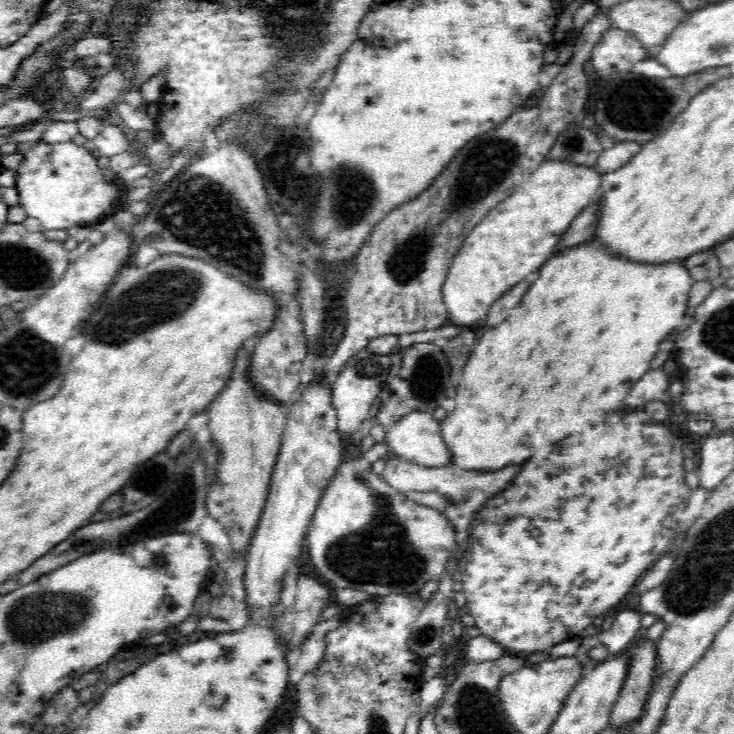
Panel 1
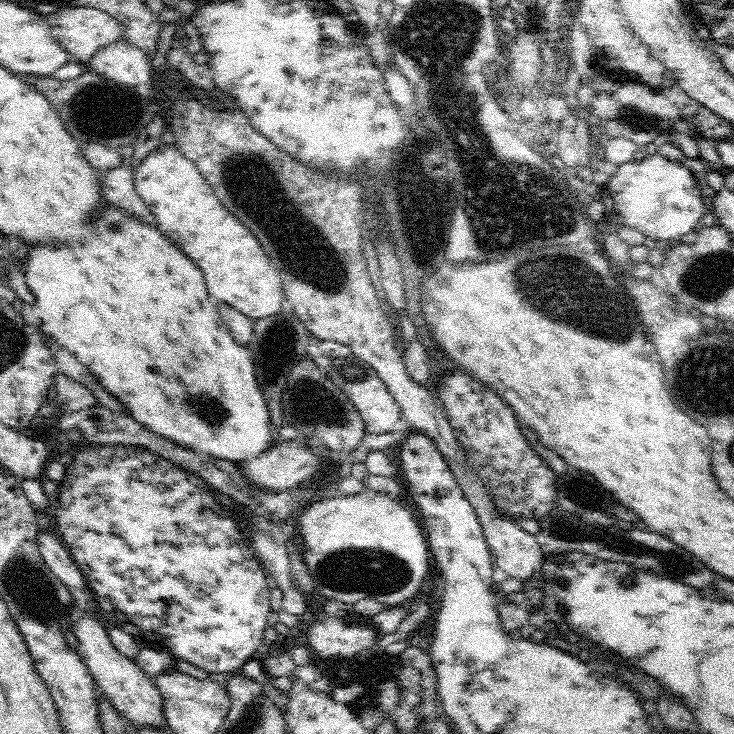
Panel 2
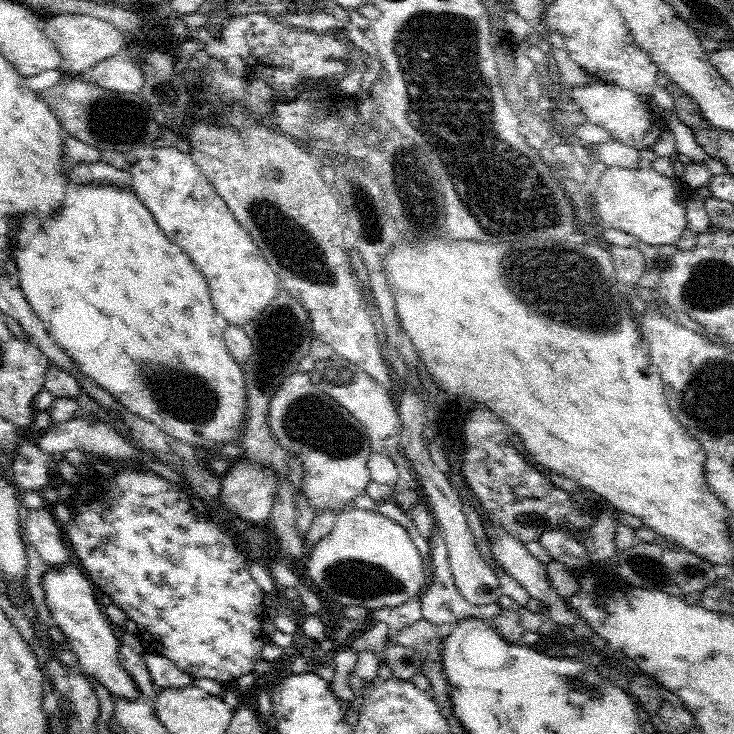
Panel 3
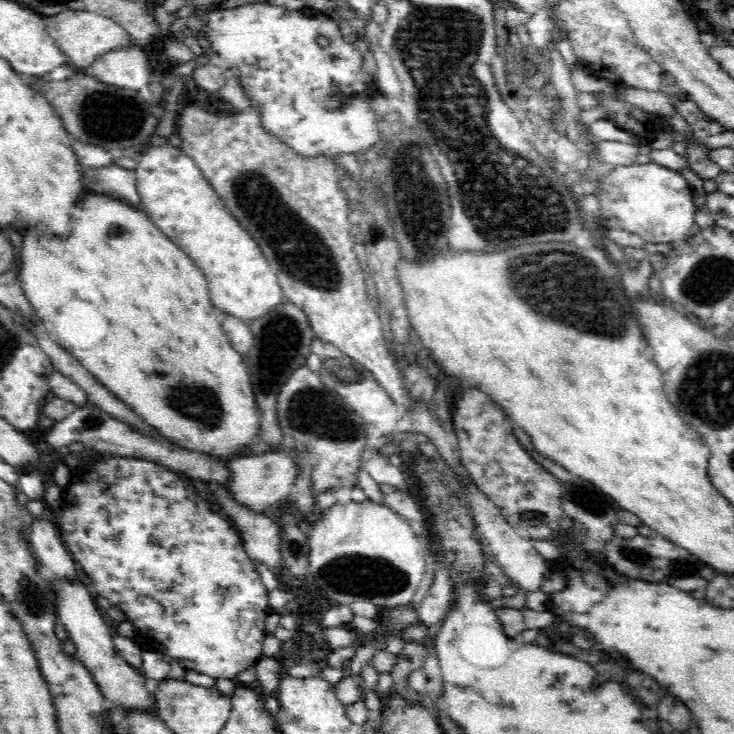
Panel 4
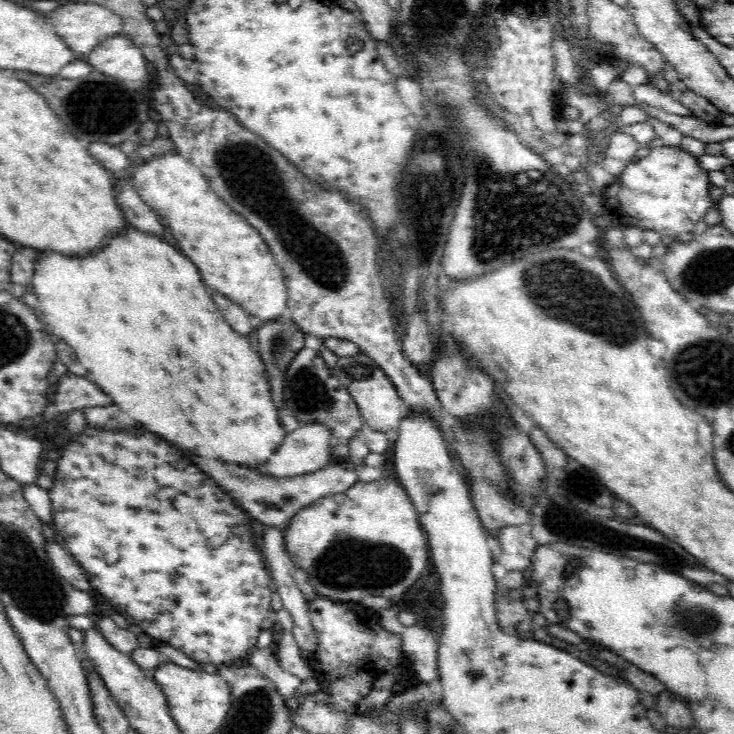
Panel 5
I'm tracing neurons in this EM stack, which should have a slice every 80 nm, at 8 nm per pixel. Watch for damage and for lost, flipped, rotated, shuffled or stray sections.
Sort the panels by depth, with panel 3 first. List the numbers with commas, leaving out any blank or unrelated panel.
3, 4, 2, 5, 1

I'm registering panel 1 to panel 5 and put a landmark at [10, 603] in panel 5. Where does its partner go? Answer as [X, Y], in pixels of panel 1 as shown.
[723, 603]

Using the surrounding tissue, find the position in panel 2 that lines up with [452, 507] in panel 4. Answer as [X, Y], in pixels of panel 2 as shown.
[452, 507]

